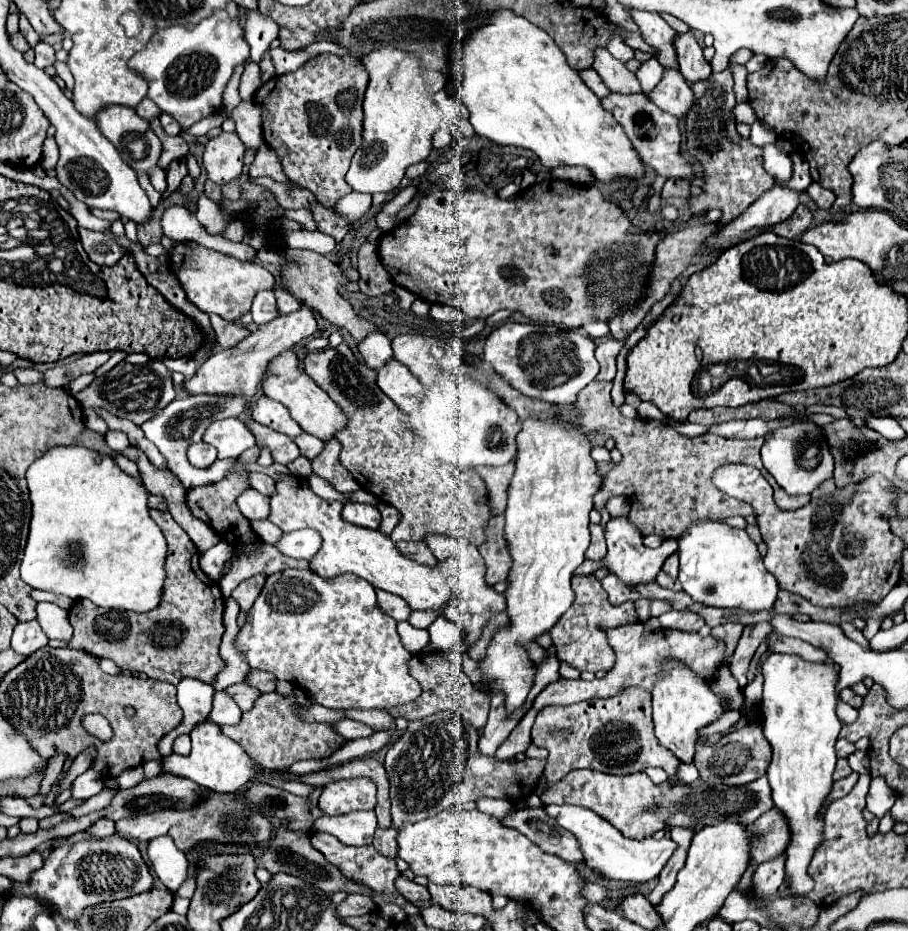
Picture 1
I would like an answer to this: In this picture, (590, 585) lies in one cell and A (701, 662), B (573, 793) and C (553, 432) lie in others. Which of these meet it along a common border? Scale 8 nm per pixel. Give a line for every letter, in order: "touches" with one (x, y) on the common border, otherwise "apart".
A: touches (611, 646)
B: apart
C: touches (566, 610)

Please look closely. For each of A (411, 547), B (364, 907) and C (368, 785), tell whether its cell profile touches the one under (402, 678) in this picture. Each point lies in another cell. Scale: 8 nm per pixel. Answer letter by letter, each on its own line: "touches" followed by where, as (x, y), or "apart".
A: apart
B: apart
C: apart

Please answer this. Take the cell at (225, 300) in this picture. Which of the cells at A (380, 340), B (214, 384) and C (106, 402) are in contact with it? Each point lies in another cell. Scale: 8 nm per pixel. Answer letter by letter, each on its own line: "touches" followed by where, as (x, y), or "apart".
A: apart
B: apart
C: apart

